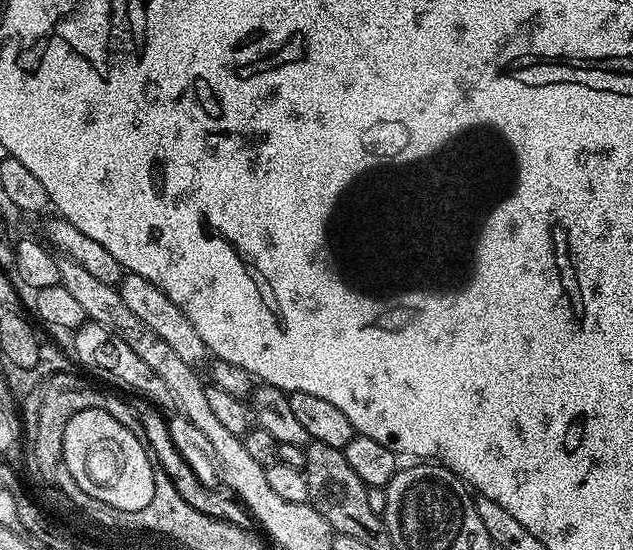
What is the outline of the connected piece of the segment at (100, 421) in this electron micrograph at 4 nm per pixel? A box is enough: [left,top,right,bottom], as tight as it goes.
[64,409,156,511]

